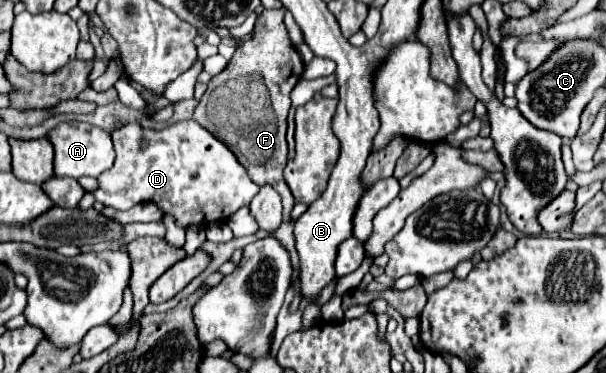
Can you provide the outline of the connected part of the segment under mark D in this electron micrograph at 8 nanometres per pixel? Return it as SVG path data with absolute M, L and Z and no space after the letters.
M180 121L176 125L164 127L160 131L154 129L144 129L140 123L128 123L112 133L114 139L114 149L116 149L116 161L112 169L104 171L100 175L100 187L94 193L96 201L118 209L126 211L134 207L136 203L156 203L164 215L174 215L176 221L186 229L188 225L208 225L212 221L226 221L234 211L238 211L244 205L250 205L252 197L260 189L246 173L244 165L232 155L224 143L220 143L216 137L212 137L210 131L200 127L196 121Z

